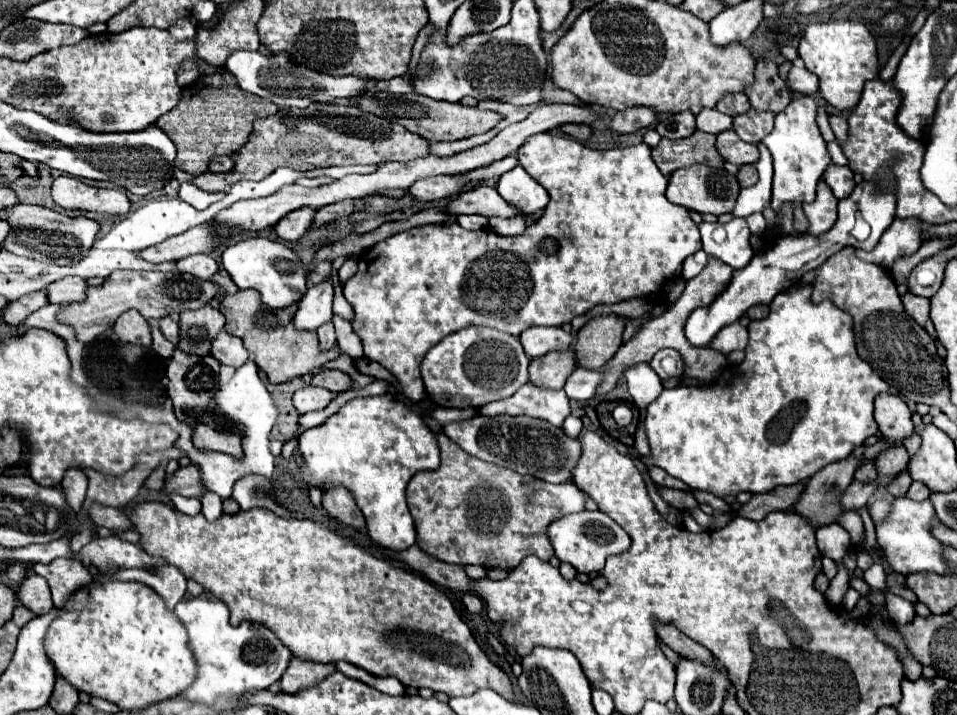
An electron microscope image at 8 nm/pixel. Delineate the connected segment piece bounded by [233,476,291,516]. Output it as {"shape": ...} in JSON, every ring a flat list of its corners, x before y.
{"shape":[[243,478,243,482,235,484,233,490,233,498,239,502,239,506,243,510,251,510,251,508,263,508,263,510,271,510,279,516,291,516,285,508,281,508,275,498,273,498,273,488,271,482,267,478]]}

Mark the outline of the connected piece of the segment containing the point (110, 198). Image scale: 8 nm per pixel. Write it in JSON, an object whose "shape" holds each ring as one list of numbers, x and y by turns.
{"shape":[[61,176,53,182,51,196,57,206,65,210,89,210,97,214,117,214,123,216,129,212,129,198,121,190,95,188,79,178]]}

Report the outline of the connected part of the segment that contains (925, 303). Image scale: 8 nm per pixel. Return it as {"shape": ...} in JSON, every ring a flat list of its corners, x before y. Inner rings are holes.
{"shape":[[905,292,901,296,903,300,903,306,905,306,905,312,915,318,917,322,921,322,921,326,929,320,929,300,923,298,923,296,915,296,913,292]]}

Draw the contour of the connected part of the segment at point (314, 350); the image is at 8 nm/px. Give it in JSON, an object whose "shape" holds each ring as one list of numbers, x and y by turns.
{"shape":[[239,290,233,296,227,294,221,300,219,310,227,318,225,330,243,340,243,346,247,348,249,354,253,354,255,364,263,372,267,372,267,378,273,384,283,384,283,382,287,382,295,376,305,376,311,370,323,366,325,362,329,362,329,360,333,360,341,354,341,350,321,352,319,350,319,338,317,338,315,332,293,330,291,318,297,310,297,304,283,308,283,310,269,310,259,302,257,290]]}

